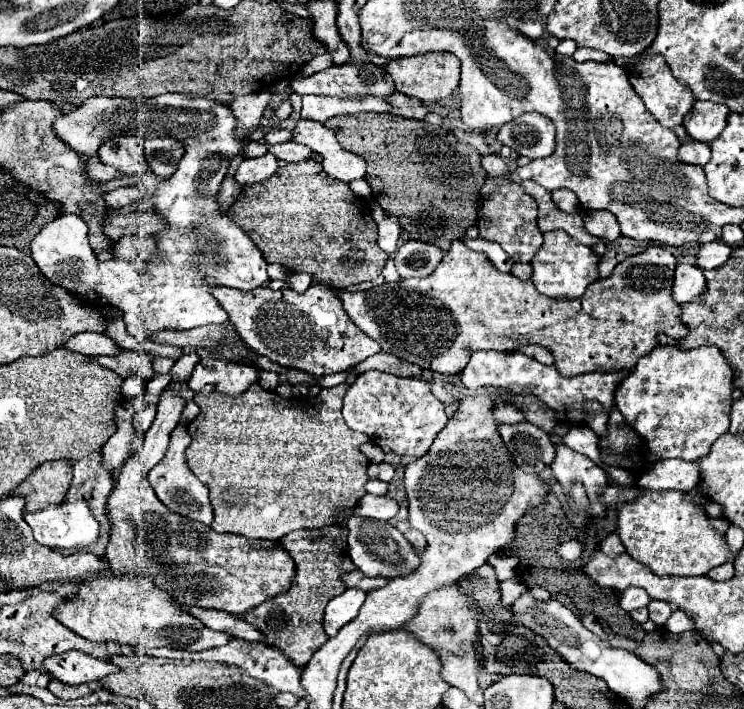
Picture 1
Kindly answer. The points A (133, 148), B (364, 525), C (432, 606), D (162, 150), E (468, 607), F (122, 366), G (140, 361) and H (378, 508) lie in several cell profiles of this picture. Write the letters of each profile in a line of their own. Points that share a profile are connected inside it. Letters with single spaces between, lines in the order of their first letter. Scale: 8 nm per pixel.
A
B
C E
D
F G
H

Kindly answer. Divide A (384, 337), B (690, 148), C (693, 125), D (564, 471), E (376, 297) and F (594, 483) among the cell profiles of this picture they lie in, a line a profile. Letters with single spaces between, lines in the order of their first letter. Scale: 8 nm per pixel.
A E
B
C
D F

